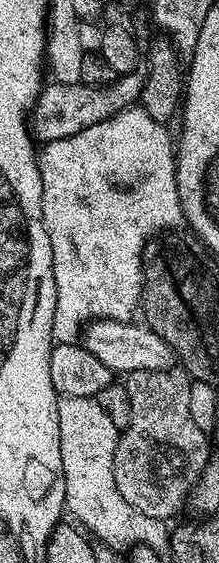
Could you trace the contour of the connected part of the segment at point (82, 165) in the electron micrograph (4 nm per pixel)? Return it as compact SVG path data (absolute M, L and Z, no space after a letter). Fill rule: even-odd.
M140 107L124 109L121 113L79 131L67 139L48 142L40 150L37 166L43 179L43 223L47 239L51 239L51 255L55 271L55 319L53 320L54 342L62 345L74 344L82 336L83 327L91 321L127 321L134 320L133 312L138 312L141 304L141 256L145 245L151 238L166 231L173 231L184 222L183 207L179 203L177 190L177 158L175 156L175 137L169 134L162 122L151 119L147 111Z

